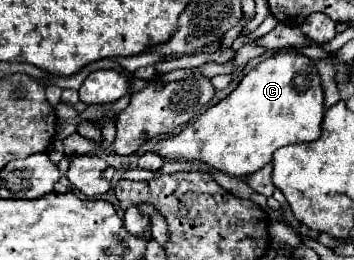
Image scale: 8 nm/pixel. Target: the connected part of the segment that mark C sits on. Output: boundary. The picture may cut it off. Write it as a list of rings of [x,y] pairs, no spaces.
[[[282,48],[274,52],[272,58],[260,62],[254,70],[250,70],[238,88],[226,96],[216,106],[208,108],[196,122],[188,124],[180,134],[160,140],[156,152],[166,160],[200,160],[210,168],[224,172],[228,176],[248,176],[258,172],[262,166],[272,162],[272,154],[288,144],[314,142],[320,138],[320,124],[324,118],[324,90],[320,84],[318,70],[314,62],[302,54],[292,52],[290,48]]]

